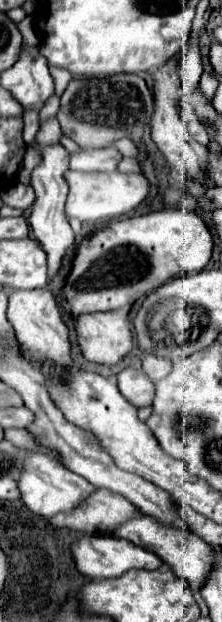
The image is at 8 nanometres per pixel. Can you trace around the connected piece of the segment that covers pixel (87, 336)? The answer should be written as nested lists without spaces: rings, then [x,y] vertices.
[[[117,310],[79,316],[77,340],[87,360],[107,366],[121,362],[133,350],[129,318]]]

